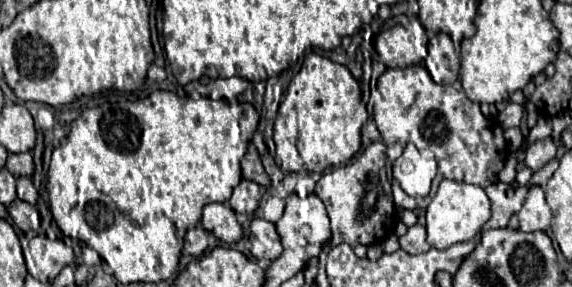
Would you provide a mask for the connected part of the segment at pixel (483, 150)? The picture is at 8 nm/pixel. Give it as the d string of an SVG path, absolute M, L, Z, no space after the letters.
M422 64L388 68L379 78L371 79L366 108L369 118L364 126L364 135L369 137L369 129L380 130L390 162L402 154L408 142L416 144L416 148L430 148L436 154L438 174L436 180L432 180L432 192L428 198L432 198L444 178L486 188L498 180L498 172L504 168L508 158L502 126L496 120L488 120L480 112L480 106L468 100L458 80L454 84L440 86Z

